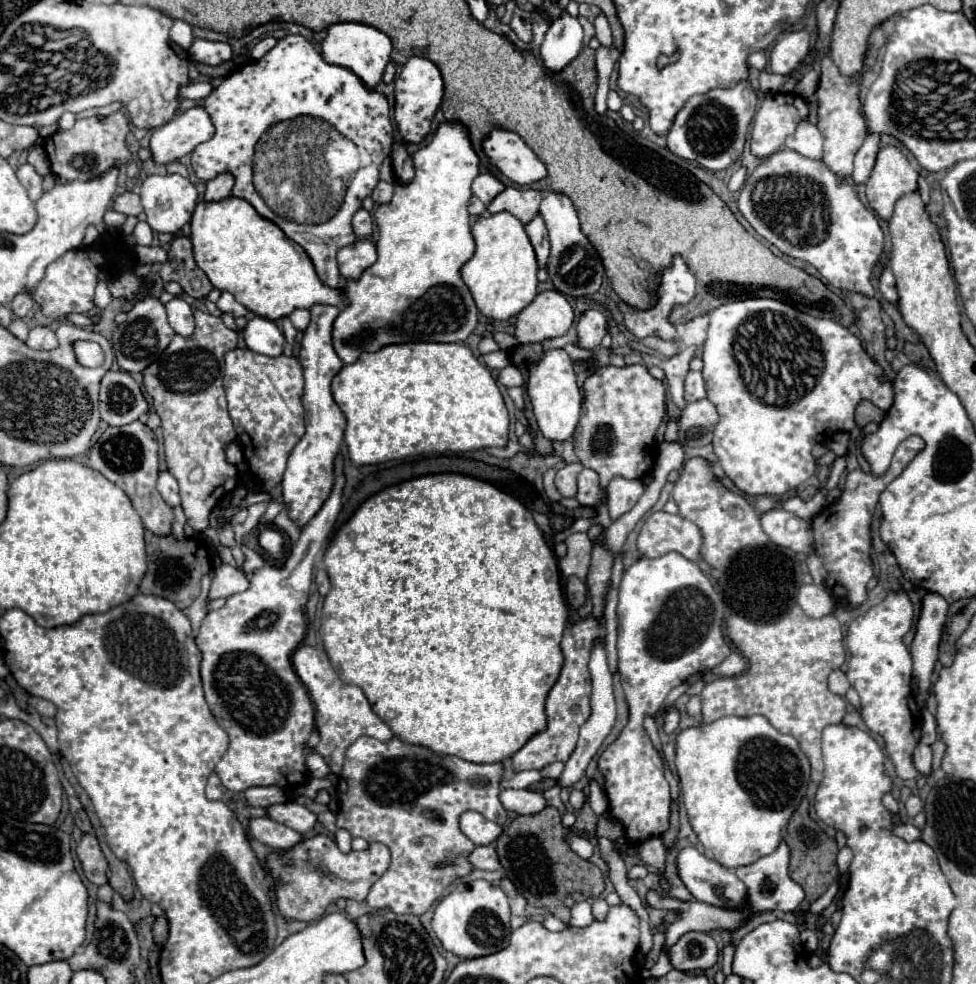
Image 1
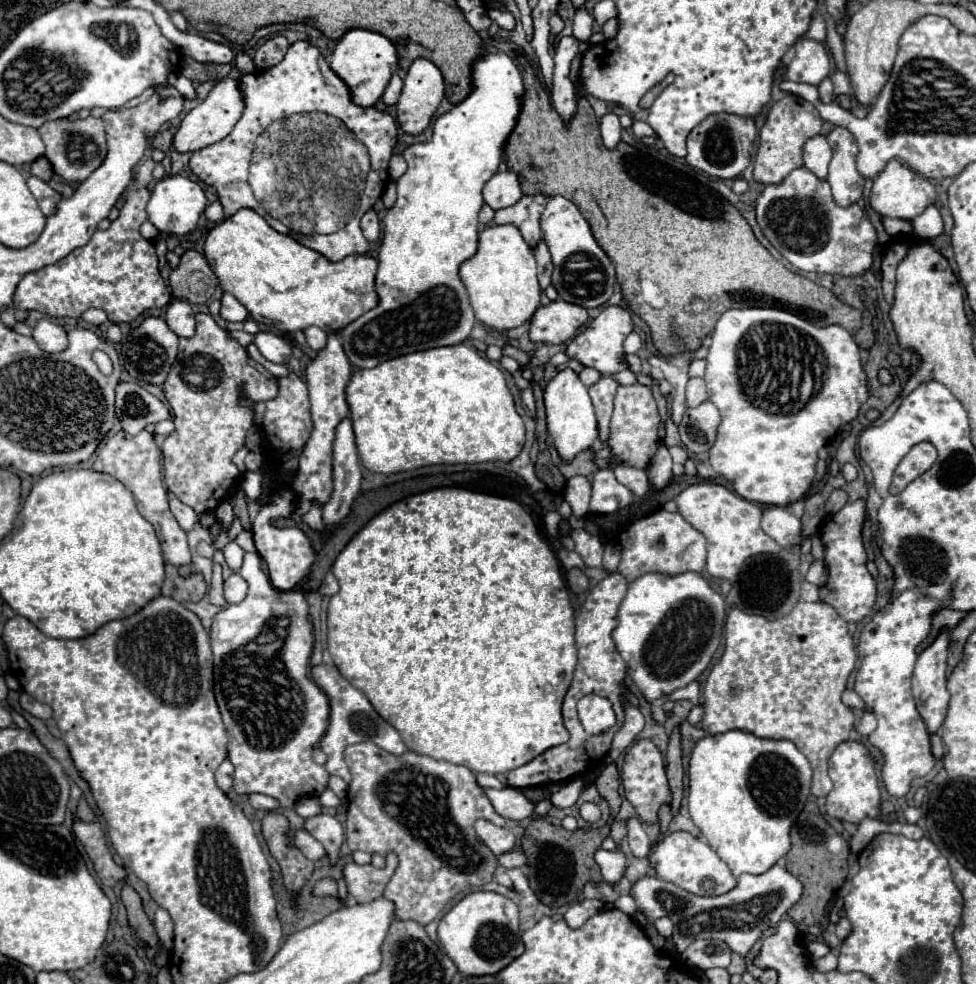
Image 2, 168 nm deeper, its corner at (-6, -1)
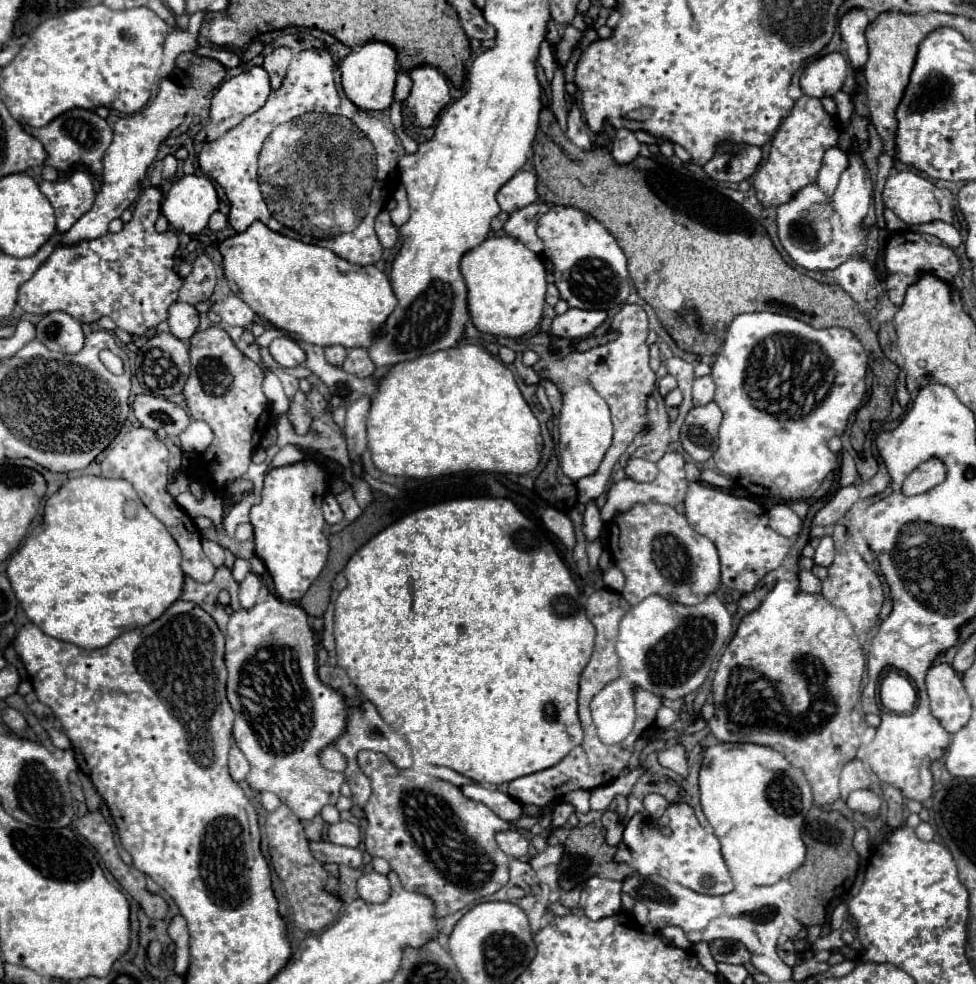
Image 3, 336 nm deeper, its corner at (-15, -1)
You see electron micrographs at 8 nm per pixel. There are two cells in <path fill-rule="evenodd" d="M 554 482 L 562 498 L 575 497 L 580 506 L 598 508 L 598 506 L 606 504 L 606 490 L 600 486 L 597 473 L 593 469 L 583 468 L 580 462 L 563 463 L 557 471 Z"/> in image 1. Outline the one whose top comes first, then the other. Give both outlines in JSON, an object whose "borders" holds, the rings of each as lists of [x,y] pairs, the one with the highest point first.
{"borders":[[[[580,462],[563,463],[557,471],[554,479],[558,493],[562,498],[573,498],[577,492],[577,474],[581,472],[583,465]]],[[[583,468],[577,474],[577,492],[574,495],[580,506],[598,508],[606,504],[606,490],[599,483],[599,477],[593,469]]]]}

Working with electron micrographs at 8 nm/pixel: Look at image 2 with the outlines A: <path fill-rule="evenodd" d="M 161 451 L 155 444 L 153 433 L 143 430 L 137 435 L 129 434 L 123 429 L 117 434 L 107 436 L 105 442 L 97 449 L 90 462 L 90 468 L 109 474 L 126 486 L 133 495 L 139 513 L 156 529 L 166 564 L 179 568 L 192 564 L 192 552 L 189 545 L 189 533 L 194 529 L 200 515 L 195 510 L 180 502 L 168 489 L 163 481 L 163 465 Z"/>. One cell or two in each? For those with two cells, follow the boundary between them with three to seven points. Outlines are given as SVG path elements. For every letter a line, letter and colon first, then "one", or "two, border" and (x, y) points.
A: two, border (168, 492), (167, 501), (170, 512), (176, 519), (176, 522), (188, 533)

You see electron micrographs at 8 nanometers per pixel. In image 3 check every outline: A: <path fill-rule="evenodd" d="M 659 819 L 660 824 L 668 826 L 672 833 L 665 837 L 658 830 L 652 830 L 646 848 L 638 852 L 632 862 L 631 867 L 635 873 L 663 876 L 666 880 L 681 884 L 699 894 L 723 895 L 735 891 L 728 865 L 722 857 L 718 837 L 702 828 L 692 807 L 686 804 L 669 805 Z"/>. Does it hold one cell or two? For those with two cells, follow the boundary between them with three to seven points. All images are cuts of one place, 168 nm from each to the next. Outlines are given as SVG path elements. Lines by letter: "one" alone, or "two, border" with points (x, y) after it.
A: one

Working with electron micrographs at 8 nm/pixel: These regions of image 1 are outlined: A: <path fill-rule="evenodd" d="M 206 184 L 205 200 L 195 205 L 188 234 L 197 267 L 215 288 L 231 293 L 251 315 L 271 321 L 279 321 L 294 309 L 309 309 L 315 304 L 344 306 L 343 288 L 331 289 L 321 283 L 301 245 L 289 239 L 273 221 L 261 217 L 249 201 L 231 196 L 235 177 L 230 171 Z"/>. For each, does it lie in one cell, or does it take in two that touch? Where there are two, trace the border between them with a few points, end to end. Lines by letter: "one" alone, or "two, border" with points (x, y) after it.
A: two, border (230, 196), (219, 200), (204, 201)

